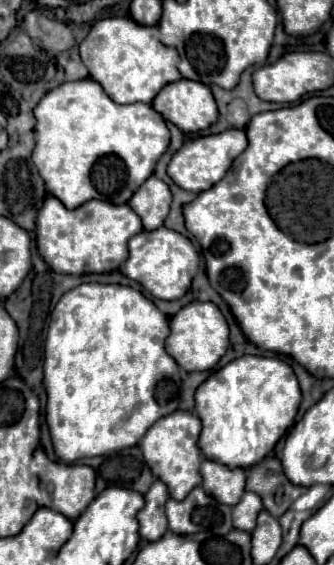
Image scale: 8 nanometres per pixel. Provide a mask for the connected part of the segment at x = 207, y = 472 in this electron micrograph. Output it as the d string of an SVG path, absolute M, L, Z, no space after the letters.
M205 459L201 463L203 489L225 505L237 505L245 491L245 471L241 467L227 467L223 463Z

